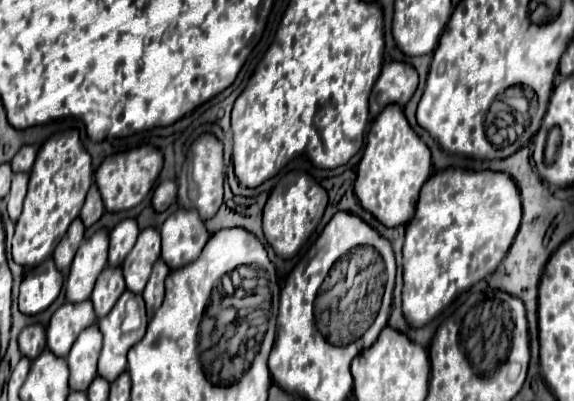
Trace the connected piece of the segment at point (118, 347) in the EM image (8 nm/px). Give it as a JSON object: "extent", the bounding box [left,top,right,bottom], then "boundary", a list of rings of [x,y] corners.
{"extent":[98,291,146,383],"boundary":[[[124,291],[124,295],[116,301],[116,307],[112,307],[112,311],[98,321],[98,327],[104,335],[104,345],[102,345],[102,353],[98,359],[98,375],[108,379],[110,383],[126,369],[126,353],[128,349],[138,343],[144,333],[146,333],[146,323],[142,323],[140,329],[132,331],[132,333],[124,333],[120,329],[122,319],[124,319],[124,305],[128,299],[134,299],[140,307],[142,307],[142,297],[132,293],[132,291]]]}

